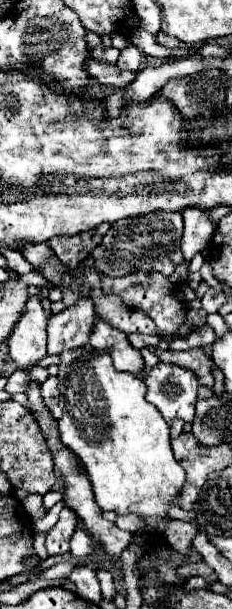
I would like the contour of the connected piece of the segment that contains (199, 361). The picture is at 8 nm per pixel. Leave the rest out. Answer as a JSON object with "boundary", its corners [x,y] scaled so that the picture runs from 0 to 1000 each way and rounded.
{"boundary":[[[664,573],[664,580],[690,586],[698,596],[750,596],[750,599],[776,599],[793,606],[836,609],[862,632],[888,632],[888,635],[922,632],[914,593],[871,573],[810,573],[810,576],[690,576],[690,573]]]}

